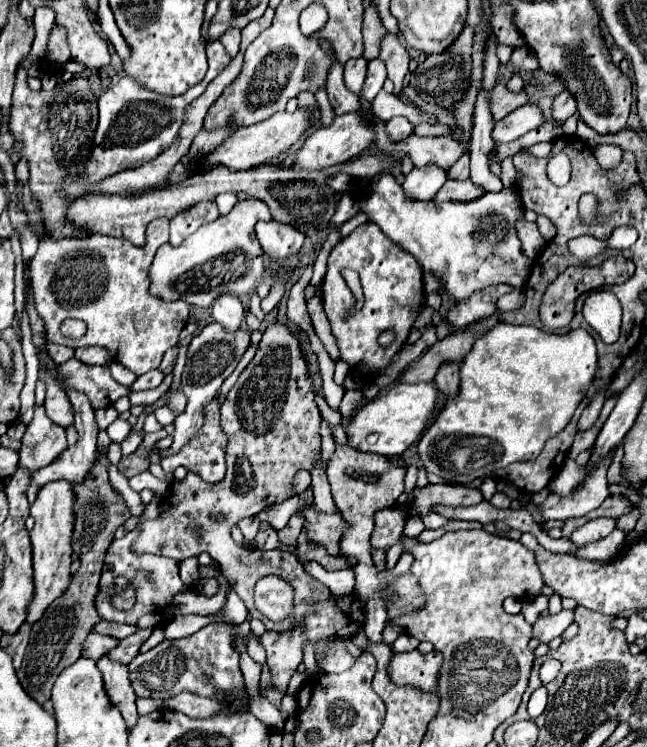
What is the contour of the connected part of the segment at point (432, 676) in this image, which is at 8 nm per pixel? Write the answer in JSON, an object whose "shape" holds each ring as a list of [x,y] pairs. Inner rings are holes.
{"shape":[[[418,651],[394,655],[388,667],[390,679],[398,687],[416,687],[420,691],[436,691],[440,679],[440,665],[444,657],[440,651],[420,655]]]}

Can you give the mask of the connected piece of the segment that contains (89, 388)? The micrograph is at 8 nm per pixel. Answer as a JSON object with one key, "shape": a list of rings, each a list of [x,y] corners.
{"shape":[[[68,359],[58,367],[64,385],[72,387],[80,393],[84,393],[90,399],[90,405],[94,409],[112,405],[118,397],[128,395],[130,387],[120,385],[112,379],[110,369],[104,365],[84,365],[78,359]]]}

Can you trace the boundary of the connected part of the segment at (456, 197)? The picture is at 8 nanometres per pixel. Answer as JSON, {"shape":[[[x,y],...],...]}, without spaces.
{"shape":[[[448,179],[444,183],[444,187],[436,193],[436,203],[442,203],[442,201],[472,201],[476,197],[480,197],[484,193],[482,187],[474,185],[470,179],[464,179],[464,181],[458,181],[458,179]]]}

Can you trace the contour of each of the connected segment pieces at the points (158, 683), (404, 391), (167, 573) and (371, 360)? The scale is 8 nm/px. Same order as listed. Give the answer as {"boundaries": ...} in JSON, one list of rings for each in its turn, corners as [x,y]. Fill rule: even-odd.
{"boundaries":[[[[244,621],[240,625],[228,625],[228,623],[212,623],[202,627],[200,631],[192,633],[190,637],[182,639],[166,639],[148,653],[140,653],[132,659],[128,665],[130,681],[134,687],[134,693],[142,699],[170,699],[182,691],[190,691],[200,697],[212,697],[216,699],[216,693],[222,691],[226,705],[234,709],[236,713],[248,713],[246,705],[246,687],[244,677],[240,671],[240,651],[234,647],[234,639],[242,637],[248,645],[250,639],[250,623]]],[[[434,381],[396,383],[388,391],[380,393],[374,401],[360,407],[358,413],[350,419],[346,427],[348,445],[384,457],[404,453],[412,443],[416,443],[422,437],[422,433],[432,423],[432,417],[436,415],[436,407],[438,407],[438,393],[440,391],[436,389]]],[[[140,527],[132,529],[124,539],[114,539],[108,553],[106,553],[106,561],[104,561],[104,571],[102,571],[102,579],[100,579],[100,591],[96,597],[96,607],[100,607],[100,615],[106,621],[114,621],[114,623],[130,623],[134,625],[142,615],[146,613],[158,613],[162,609],[166,609],[168,605],[172,605],[174,597],[178,593],[190,591],[190,587],[186,587],[186,583],[180,579],[180,563],[172,557],[162,557],[162,555],[152,555],[152,553],[134,553],[132,551],[132,543],[138,539],[140,535]],[[118,575],[124,575],[128,579],[128,585],[132,585],[136,589],[136,603],[132,609],[116,609],[112,605],[112,593],[116,591],[114,579]]],[[[376,223],[358,225],[346,239],[342,239],[330,253],[328,271],[322,283],[322,305],[336,339],[340,361],[348,363],[352,373],[364,385],[374,383],[374,377],[392,361],[392,357],[406,345],[408,333],[414,327],[418,313],[424,307],[424,279],[420,265],[406,251],[400,251]],[[344,269],[352,269],[360,275],[364,305],[358,311],[352,311],[356,297],[352,295],[346,279],[342,277]],[[386,329],[396,331],[396,339],[388,347],[378,345],[378,335]]]]}

